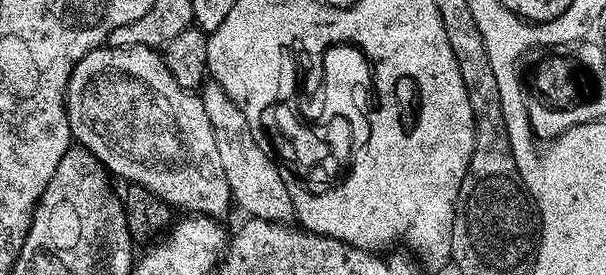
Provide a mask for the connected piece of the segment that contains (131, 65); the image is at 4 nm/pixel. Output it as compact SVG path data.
M107 46L85 55L69 76L67 119L72 139L95 154L116 179L124 178L124 183L149 188L149 192L161 196L168 206L191 216L219 220L227 209L232 209L229 180L225 180L225 168L221 168L217 140L213 140L213 128L205 113L203 99L196 91L181 88L181 84L173 80L173 74L158 49Z

